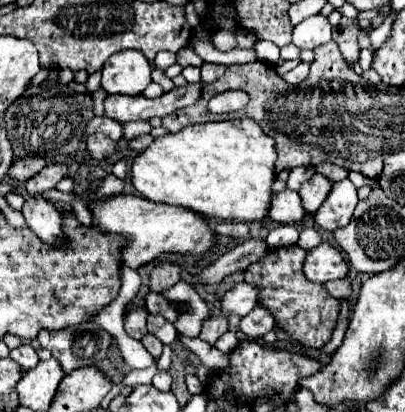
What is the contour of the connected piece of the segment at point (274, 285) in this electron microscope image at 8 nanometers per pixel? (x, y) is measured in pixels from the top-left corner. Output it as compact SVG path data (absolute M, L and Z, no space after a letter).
M298 245L270 249L266 257L246 269L244 281L258 289L258 303L272 313L276 325L286 331L290 339L298 341L304 347L320 349L330 341L330 335L338 323L340 301L330 297L324 285L312 283L304 277L304 257L306 251Z

